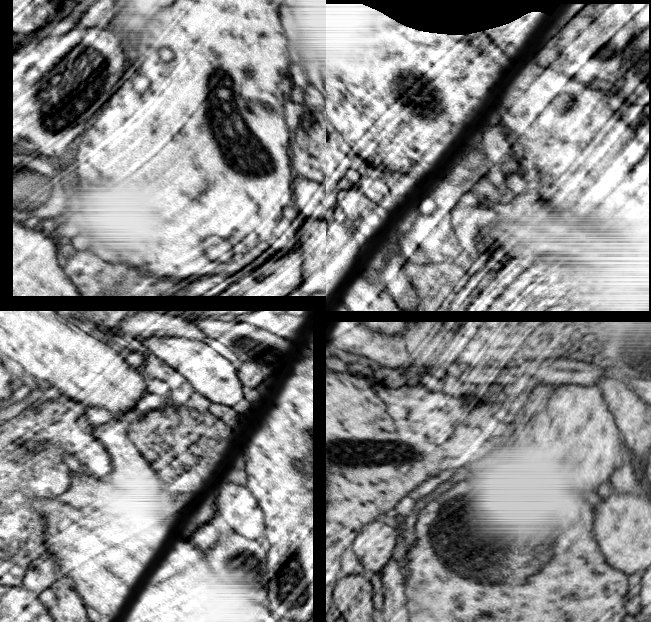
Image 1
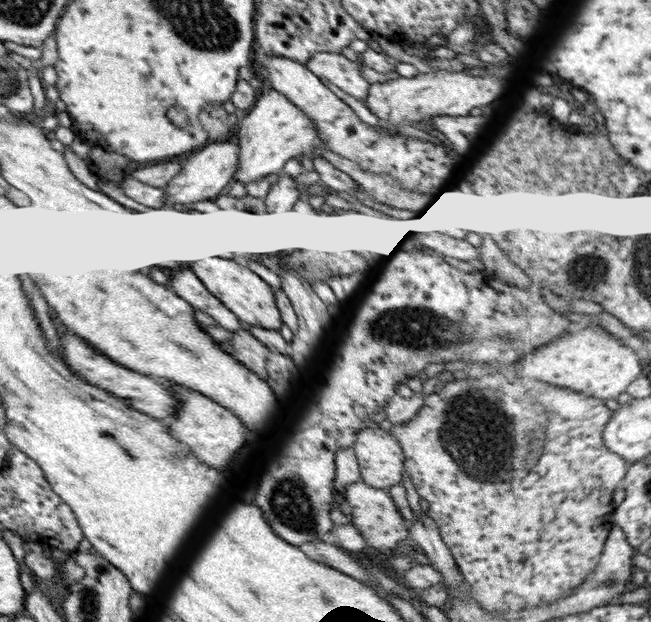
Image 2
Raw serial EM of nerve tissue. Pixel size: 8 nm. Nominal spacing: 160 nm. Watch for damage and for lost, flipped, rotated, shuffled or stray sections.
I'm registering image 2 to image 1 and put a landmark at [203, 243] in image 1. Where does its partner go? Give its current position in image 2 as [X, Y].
[170, 111]

